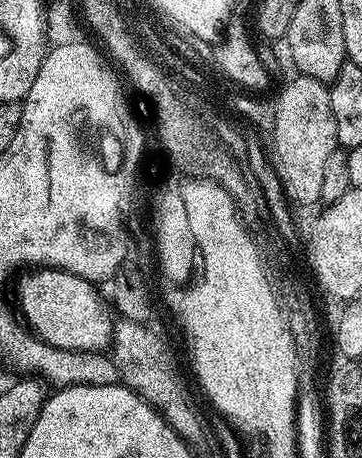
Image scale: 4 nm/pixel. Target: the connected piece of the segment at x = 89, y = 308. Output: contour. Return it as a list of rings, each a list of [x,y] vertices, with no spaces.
[[[38,268],[29,274],[32,275],[23,280],[20,290],[21,317],[42,341],[61,350],[95,352],[105,351],[113,343],[115,319],[95,283],[63,270],[49,268]]]

